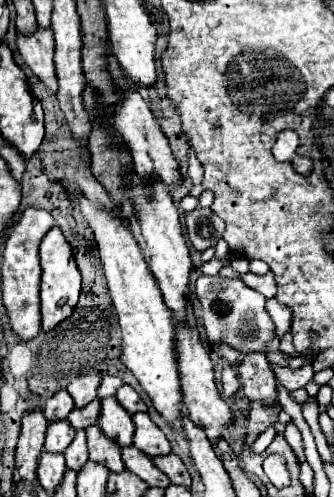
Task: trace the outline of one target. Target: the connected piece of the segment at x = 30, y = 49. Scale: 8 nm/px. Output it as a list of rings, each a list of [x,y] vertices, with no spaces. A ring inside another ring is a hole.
[[[38,28],[30,36],[18,34],[18,50],[30,70],[40,82],[56,94],[56,68],[54,68],[54,36],[52,30]]]

